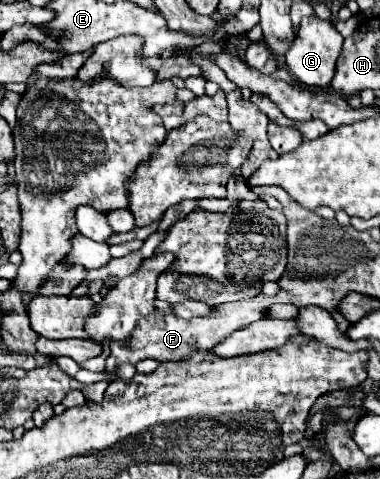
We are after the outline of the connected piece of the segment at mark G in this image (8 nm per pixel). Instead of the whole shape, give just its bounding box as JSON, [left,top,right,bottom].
[286,16,344,90]

